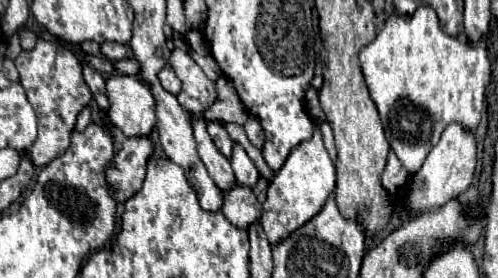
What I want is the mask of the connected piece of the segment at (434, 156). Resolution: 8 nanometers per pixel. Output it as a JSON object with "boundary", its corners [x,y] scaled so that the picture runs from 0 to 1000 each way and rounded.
{"boundary":[[[922,446],[898,453],[894,475],[886,482],[886,504],[878,511],[878,525],[869,525],[869,540],[857,554],[849,597],[829,626],[829,655],[813,705],[821,719],[821,763],[829,763],[825,784],[837,784],[853,755],[886,748],[894,727],[902,727],[906,712],[914,712],[930,683],[938,683],[950,647],[954,568],[958,568],[954,489],[938,468],[930,468],[930,453],[922,453]]]}

